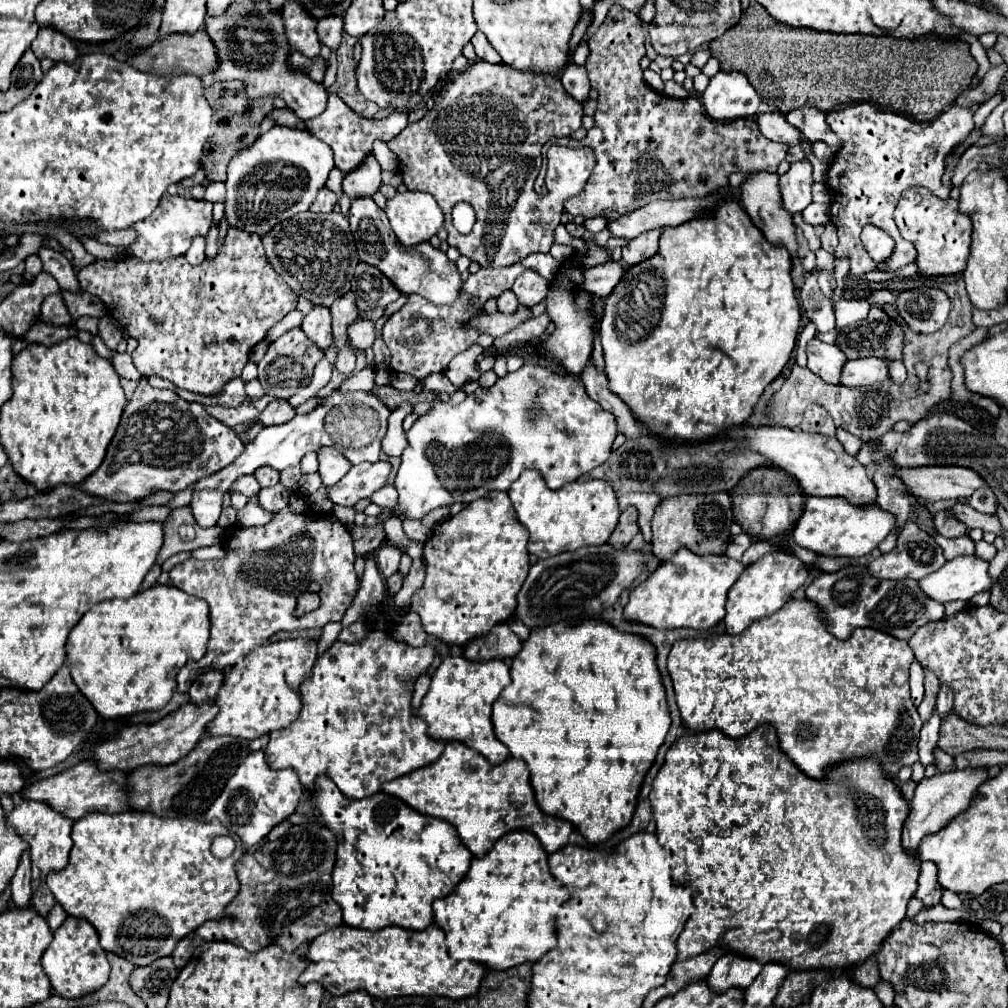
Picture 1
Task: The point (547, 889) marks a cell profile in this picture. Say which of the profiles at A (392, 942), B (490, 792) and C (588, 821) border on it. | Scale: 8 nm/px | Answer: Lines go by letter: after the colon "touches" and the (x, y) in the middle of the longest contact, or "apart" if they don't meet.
A: touches (452, 955)
B: touches (509, 832)
C: apart

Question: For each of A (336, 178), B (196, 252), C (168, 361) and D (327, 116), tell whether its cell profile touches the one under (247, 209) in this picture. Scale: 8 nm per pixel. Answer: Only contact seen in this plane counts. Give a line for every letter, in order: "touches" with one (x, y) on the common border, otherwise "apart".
A: touches (328, 175)
B: apart
C: touches (245, 230)
D: touches (321, 140)

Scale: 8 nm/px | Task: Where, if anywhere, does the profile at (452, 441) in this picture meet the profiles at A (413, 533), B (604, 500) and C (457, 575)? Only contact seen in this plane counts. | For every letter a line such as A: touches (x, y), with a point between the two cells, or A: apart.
A: touches (410, 517)
B: touches (544, 479)
C: touches (486, 495)

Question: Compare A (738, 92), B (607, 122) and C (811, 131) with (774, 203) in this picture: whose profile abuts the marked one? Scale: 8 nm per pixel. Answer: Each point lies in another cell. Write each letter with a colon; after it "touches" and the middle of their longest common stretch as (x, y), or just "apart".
A: apart
B: touches (761, 170)
C: apart

